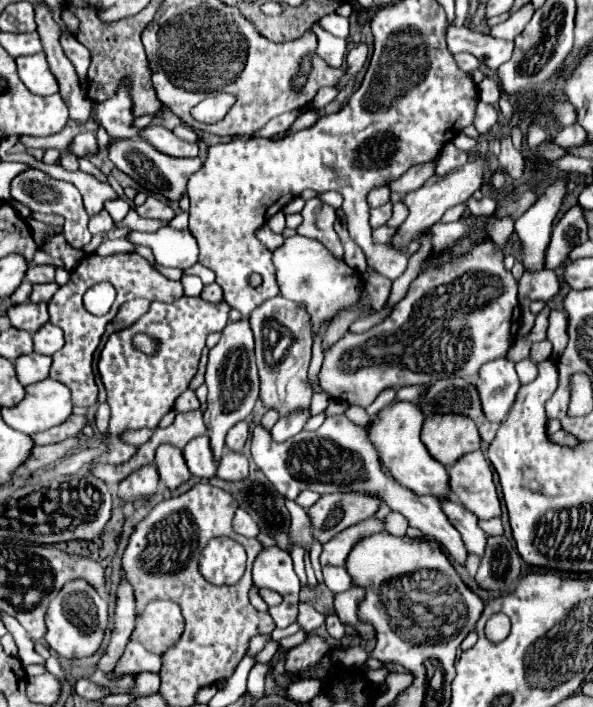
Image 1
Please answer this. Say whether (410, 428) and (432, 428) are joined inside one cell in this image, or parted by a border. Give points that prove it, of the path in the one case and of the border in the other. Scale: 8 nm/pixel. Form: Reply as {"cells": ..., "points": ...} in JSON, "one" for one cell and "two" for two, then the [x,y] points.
{"cells":"two","points":[[425,415],[421,425],[421,441],[424,443],[426,450],[432,455],[432,458],[448,468]]}

